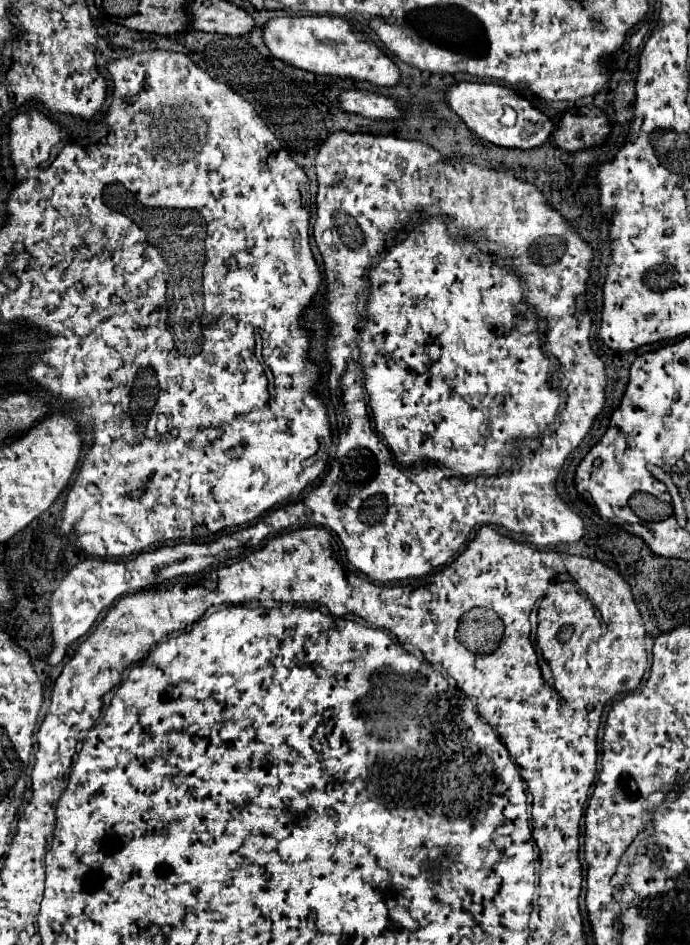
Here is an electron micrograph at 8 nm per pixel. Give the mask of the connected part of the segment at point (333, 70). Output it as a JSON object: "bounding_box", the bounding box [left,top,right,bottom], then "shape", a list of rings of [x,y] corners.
{"bounding_box":[263,16,399,86],"shape":[[[283,16],[271,20],[263,28],[263,38],[267,48],[279,58],[295,68],[315,72],[315,74],[333,74],[339,78],[353,78],[363,82],[373,82],[377,86],[395,86],[399,82],[399,68],[395,62],[377,46],[367,40],[361,40],[355,28],[333,16]]]}

